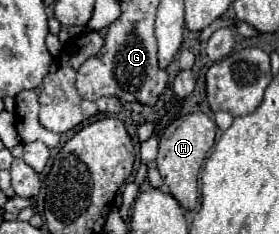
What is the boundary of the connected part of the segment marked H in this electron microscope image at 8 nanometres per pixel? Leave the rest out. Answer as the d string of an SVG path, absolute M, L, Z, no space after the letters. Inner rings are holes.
M190 112L180 118L176 118L162 134L160 138L160 150L158 150L158 170L164 178L164 184L168 186L170 194L180 202L184 210L194 210L198 200L198 172L200 166L212 148L216 138L216 122L210 120L204 112Z

